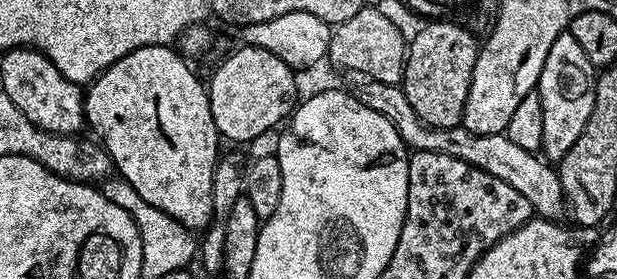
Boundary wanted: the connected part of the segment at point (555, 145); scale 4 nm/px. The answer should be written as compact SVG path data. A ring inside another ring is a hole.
M566 32L553 39L551 52L547 52L547 60L543 60L543 72L535 91L541 101L543 124L540 153L550 163L560 163L561 158L571 152L571 144L579 140L583 128L587 128L587 120L591 120L591 112L595 108L598 73L598 67L587 60L587 55L576 42L575 36Z

